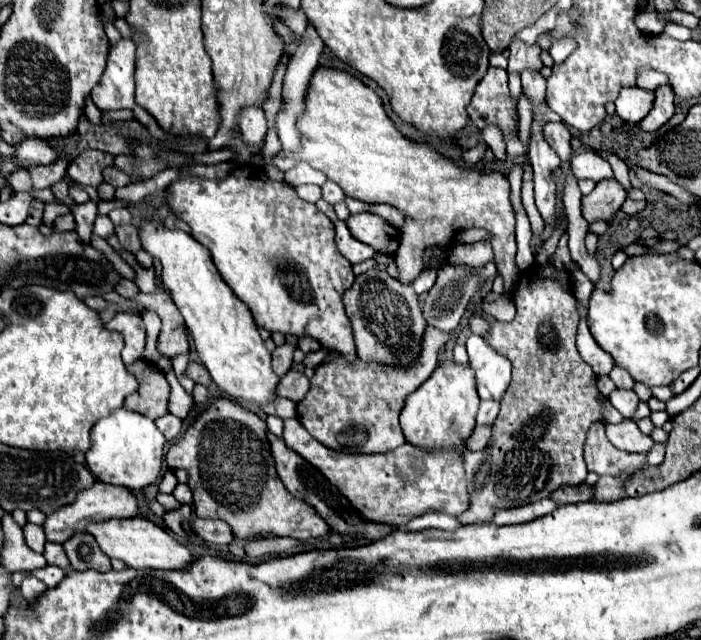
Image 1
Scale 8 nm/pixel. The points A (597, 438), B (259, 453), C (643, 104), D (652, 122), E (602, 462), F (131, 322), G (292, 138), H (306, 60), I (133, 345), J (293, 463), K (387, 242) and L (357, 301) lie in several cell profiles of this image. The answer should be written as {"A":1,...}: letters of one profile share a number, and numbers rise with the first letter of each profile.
{"A":1,"B":2,"C":3,"D":4,"E":1,"F":5,"G":6,"H":6,"I":5,"J":7,"K":8,"L":9}

